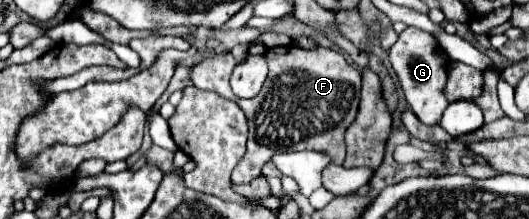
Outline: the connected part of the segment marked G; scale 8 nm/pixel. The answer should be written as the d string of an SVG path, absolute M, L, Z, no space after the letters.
M406 27L398 35L398 41L390 47L390 63L400 79L406 101L410 109L416 113L416 117L426 125L440 125L442 113L448 107L448 99L444 95L444 85L448 77L448 61L440 57L434 37L422 29Z

